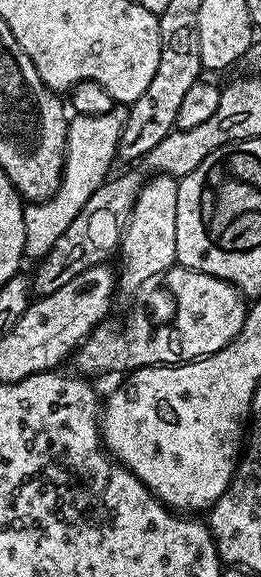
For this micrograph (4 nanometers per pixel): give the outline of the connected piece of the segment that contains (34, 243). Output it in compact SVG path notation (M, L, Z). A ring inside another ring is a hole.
M114 109L100 115L76 114L67 124L67 162L63 173L63 181L59 191L52 199L31 201L23 208L25 221L24 256L28 260L38 261L43 259L53 245L57 245L57 237L69 229L69 224L85 205L88 195L93 188L106 183L112 174L111 166L117 163L119 142L123 132L124 112ZM91 178L91 184L86 179Z

